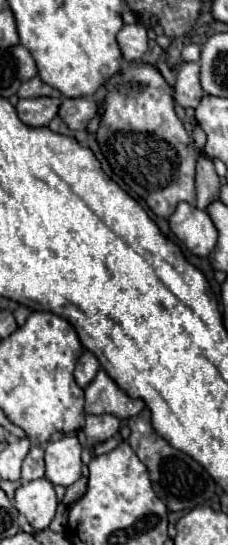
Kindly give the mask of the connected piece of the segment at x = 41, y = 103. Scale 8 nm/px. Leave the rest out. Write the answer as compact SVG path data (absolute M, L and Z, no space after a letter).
M40 97L40 99L20 99L16 105L18 117L28 127L46 127L58 113L60 99Z

